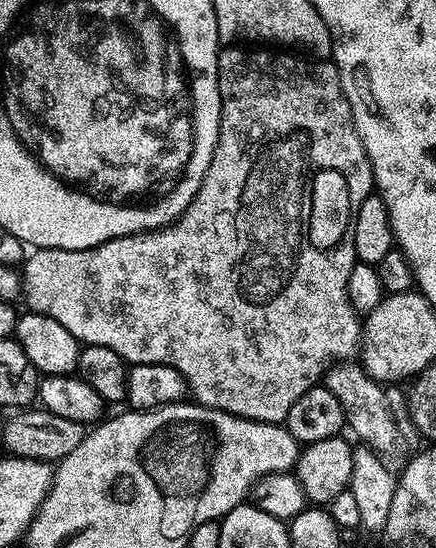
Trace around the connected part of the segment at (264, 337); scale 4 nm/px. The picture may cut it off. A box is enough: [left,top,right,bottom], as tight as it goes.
[23,45,363,424]

